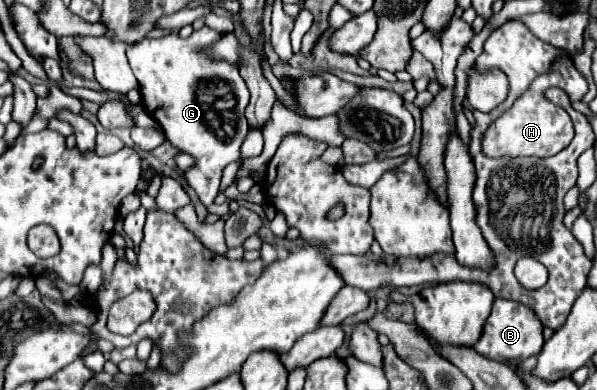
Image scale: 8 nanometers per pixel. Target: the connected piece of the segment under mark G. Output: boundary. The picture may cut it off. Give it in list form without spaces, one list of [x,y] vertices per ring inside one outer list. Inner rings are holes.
[[[202,27],[188,39],[178,35],[142,39],[126,51],[130,67],[138,79],[146,113],[160,123],[166,141],[174,149],[194,157],[194,165],[184,171],[184,177],[206,207],[214,203],[224,167],[234,161],[240,161],[242,165],[240,147],[248,133],[244,117],[248,87],[236,65],[228,61],[214,61],[206,55],[206,49],[210,49],[216,39],[220,39],[220,33]]]

